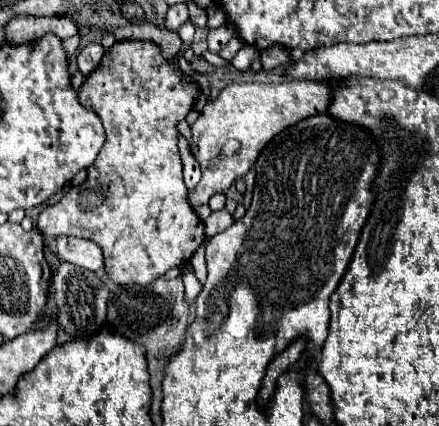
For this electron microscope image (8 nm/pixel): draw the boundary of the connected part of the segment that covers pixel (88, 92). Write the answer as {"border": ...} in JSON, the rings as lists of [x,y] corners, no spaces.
{"border":[[[117,41],[107,49],[99,67],[85,77],[79,89],[79,101],[101,117],[107,141],[97,161],[87,167],[87,179],[81,185],[71,187],[61,201],[41,211],[37,219],[39,231],[49,237],[75,235],[97,243],[105,255],[107,275],[117,285],[151,285],[169,269],[187,263],[203,243],[205,227],[199,215],[189,207],[189,203],[185,203],[187,187],[183,183],[177,125],[193,109],[199,91],[197,83],[185,81],[185,73],[181,71],[177,57],[165,59],[161,55],[161,47],[153,41]]]}

